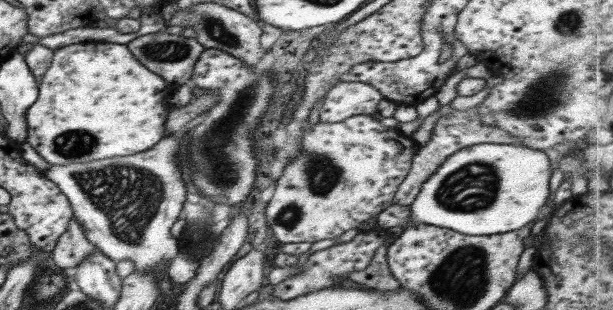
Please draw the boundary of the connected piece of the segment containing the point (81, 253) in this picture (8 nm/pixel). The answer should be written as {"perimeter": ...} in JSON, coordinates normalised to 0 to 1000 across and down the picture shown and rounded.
{"perimeter":[[[114,703],[111,735],[91,774],[91,794],[83,810],[83,832],[86,855],[91,852],[96,871],[98,865],[119,865],[157,806],[160,803],[135,761],[127,716],[121,703]]]}

